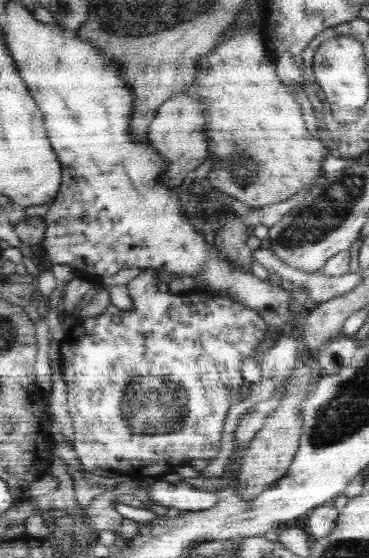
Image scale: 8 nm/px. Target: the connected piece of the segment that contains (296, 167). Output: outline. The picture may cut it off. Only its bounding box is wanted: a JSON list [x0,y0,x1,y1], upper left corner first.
[194,21,330,209]

